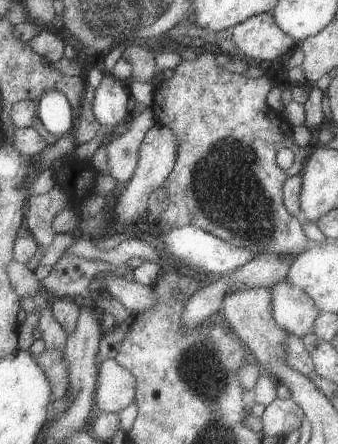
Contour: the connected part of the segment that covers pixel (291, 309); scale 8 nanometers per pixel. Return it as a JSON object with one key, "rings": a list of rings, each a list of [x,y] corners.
{"rings":[[[285,277],[272,285],[270,294],[272,318],[279,327],[300,339],[313,331],[320,311],[302,289],[288,284]]]}

